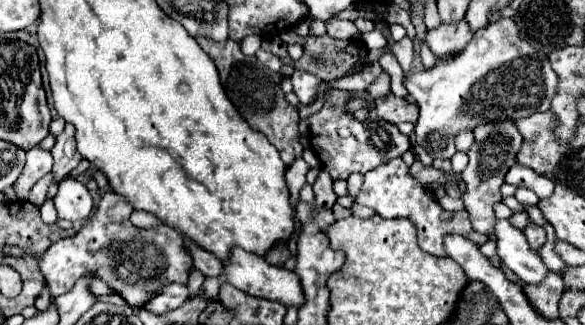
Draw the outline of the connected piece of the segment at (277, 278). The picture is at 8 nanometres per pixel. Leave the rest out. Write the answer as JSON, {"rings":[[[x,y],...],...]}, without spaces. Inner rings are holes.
{"rings":[[[234,248],[230,250],[230,258],[224,262],[222,274],[216,278],[206,278],[202,284],[202,290],[208,298],[214,298],[222,286],[222,282],[230,282],[234,288],[250,294],[250,296],[260,296],[260,298],[268,298],[274,302],[280,302],[284,306],[302,306],[304,302],[304,294],[302,294],[302,286],[300,286],[300,278],[286,270],[286,268],[278,268],[278,266],[270,266],[264,258],[258,258],[258,254],[250,254],[242,248]]]}

